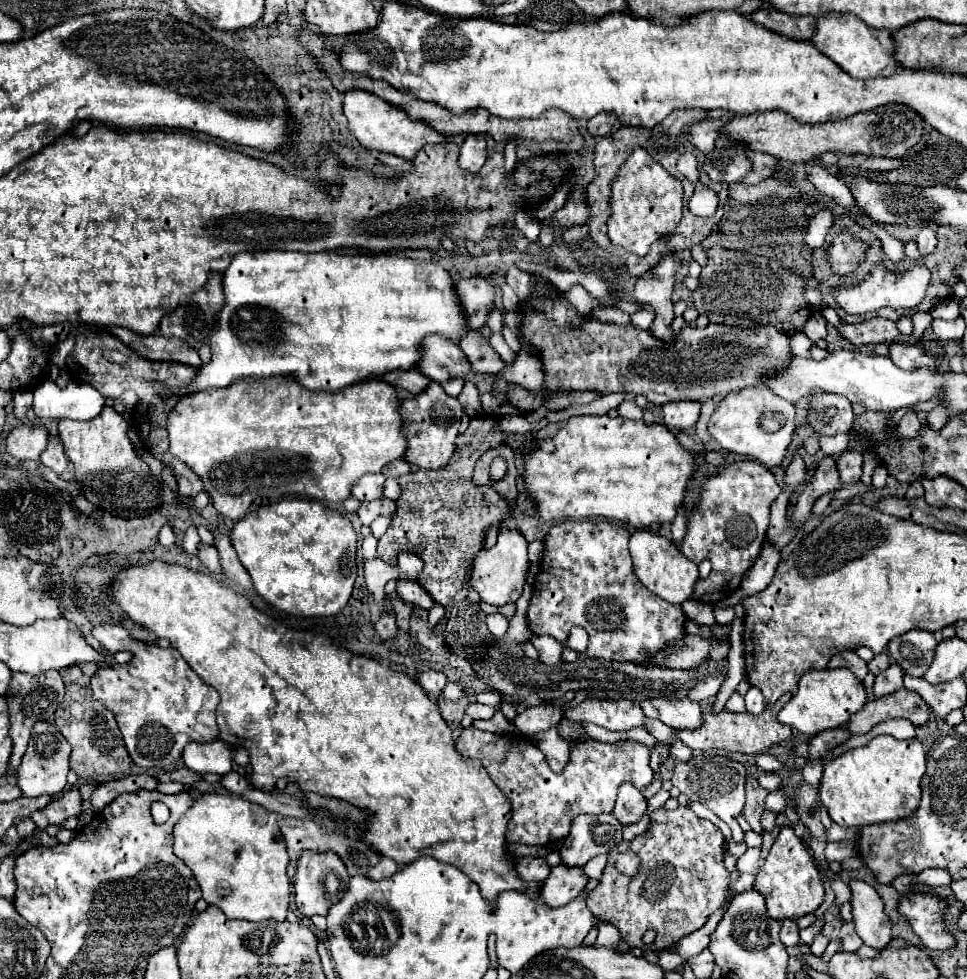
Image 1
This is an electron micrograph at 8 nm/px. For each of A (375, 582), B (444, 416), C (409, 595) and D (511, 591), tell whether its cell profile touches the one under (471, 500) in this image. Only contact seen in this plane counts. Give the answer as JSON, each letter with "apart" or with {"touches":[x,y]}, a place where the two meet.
{"A":{"touches":[385,561]},"B":{"touches":[449,460]},"C":{"touches":[426,590]},"D":{"touches":[472,565]}}

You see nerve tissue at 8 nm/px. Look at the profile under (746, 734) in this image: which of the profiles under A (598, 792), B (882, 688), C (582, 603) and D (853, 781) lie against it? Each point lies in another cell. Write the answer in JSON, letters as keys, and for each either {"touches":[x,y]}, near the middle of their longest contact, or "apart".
{"A":"apart","B":"apart","C":"apart","D":"apart"}

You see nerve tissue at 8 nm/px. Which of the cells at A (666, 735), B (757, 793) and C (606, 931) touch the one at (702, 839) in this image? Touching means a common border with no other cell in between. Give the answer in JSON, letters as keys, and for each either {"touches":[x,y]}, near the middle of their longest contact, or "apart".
{"A":"apart","B":"apart","C":{"touches":[613,925]}}

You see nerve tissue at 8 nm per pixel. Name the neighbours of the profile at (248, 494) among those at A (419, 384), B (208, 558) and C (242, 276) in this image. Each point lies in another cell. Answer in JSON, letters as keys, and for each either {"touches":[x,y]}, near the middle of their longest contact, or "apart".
{"A":{"touches":[398,388]},"B":"apart","C":{"touches":[282,376]}}

